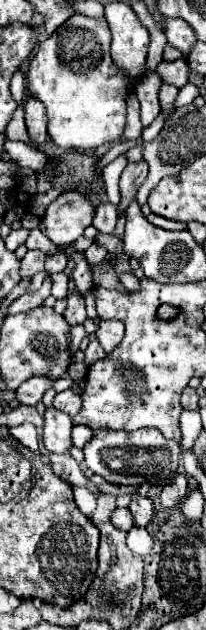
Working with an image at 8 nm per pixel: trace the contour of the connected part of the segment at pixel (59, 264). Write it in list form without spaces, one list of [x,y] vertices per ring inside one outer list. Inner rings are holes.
[[[56,253],[56,255],[46,259],[46,271],[48,273],[60,273],[60,271],[64,271],[66,261],[68,261],[68,257],[64,253]]]

